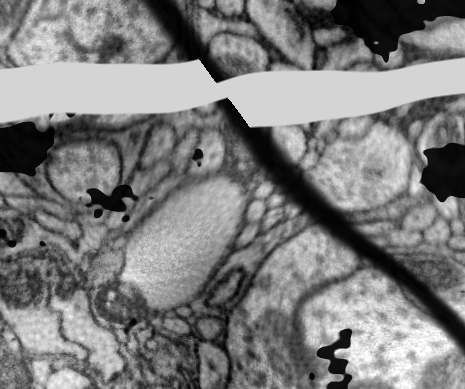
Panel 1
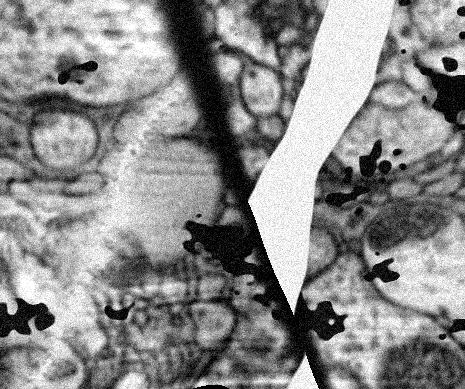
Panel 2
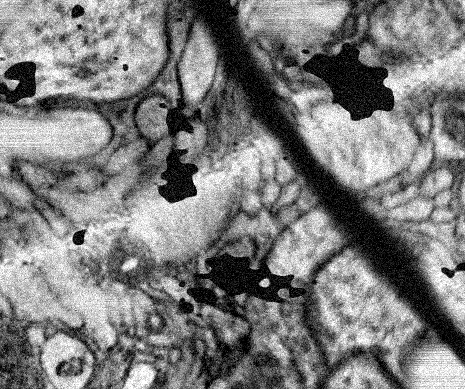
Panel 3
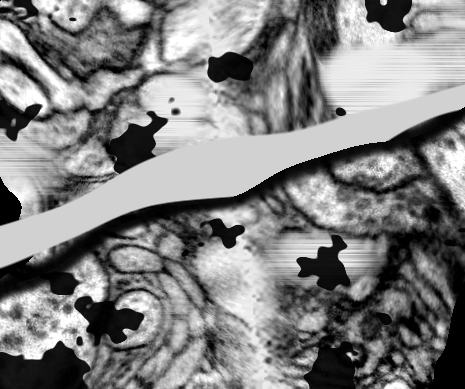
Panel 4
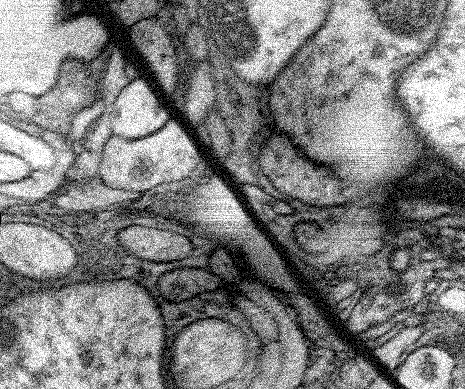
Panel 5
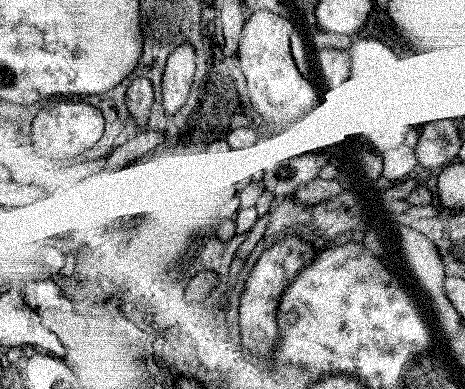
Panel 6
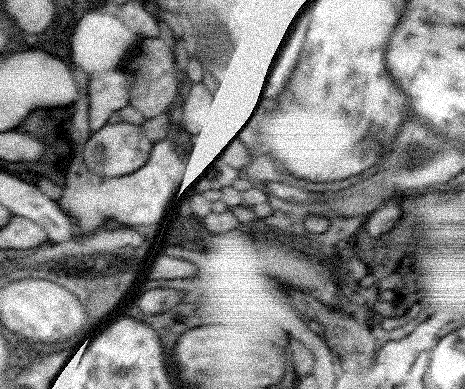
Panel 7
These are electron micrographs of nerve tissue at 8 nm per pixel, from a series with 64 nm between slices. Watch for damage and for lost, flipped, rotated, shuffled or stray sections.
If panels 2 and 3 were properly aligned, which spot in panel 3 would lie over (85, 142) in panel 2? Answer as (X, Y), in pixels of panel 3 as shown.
(96, 134)

